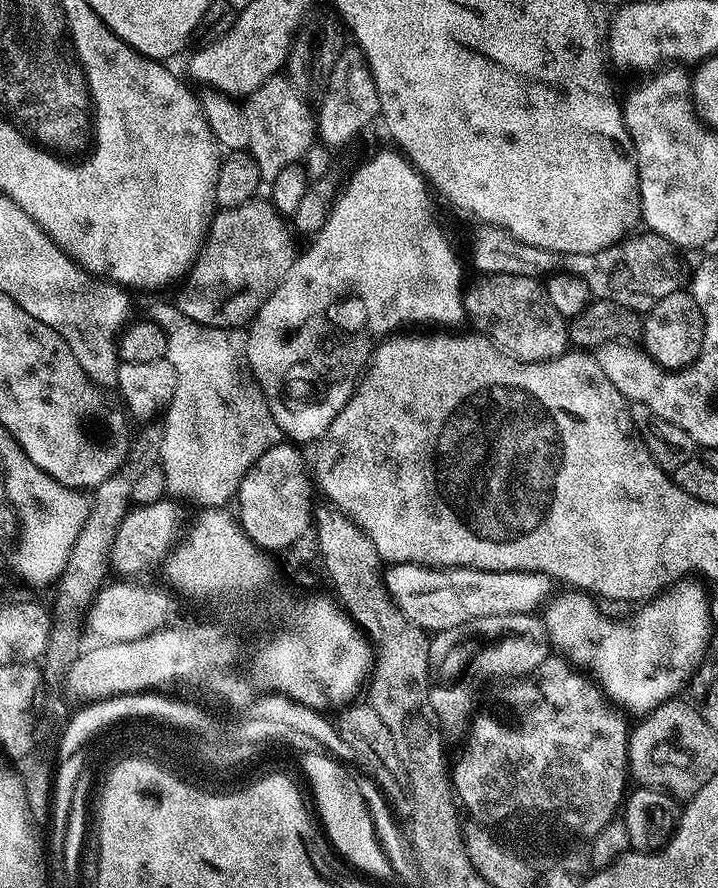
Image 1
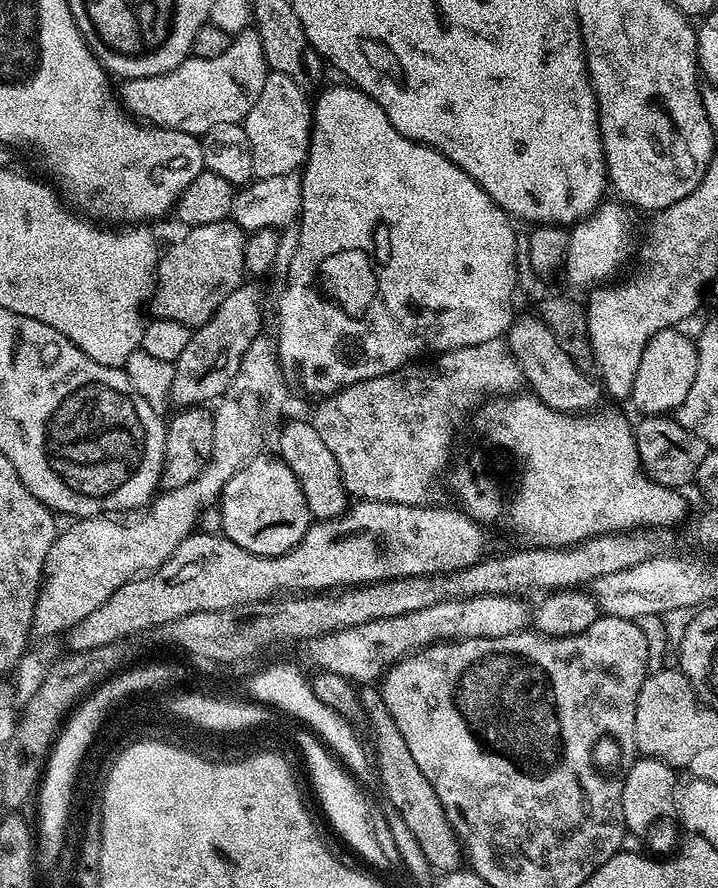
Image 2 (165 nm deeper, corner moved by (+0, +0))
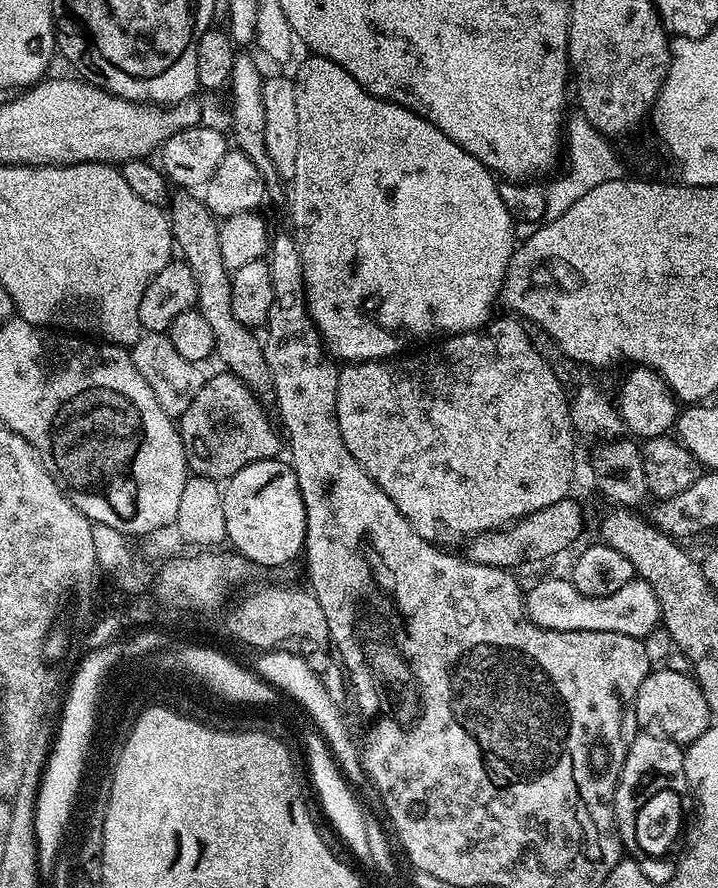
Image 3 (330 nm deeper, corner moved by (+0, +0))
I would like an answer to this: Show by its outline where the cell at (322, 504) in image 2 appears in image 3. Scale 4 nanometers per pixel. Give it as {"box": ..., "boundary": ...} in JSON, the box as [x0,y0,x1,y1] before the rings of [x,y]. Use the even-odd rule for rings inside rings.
{"box":[170,190,272,398],"boundary":[[[188,190],[173,191],[170,196],[171,204],[172,238],[179,255],[184,263],[190,266],[196,279],[196,303],[199,312],[214,329],[215,355],[220,356],[221,362],[224,363],[221,365],[235,374],[251,392],[255,392],[261,398],[267,397],[266,394],[272,392],[272,375],[270,366],[266,366],[261,337],[253,329],[242,326],[242,322],[234,318],[234,310],[230,306],[232,278],[229,268],[222,262],[220,224],[217,217],[213,216],[199,195]]]}

